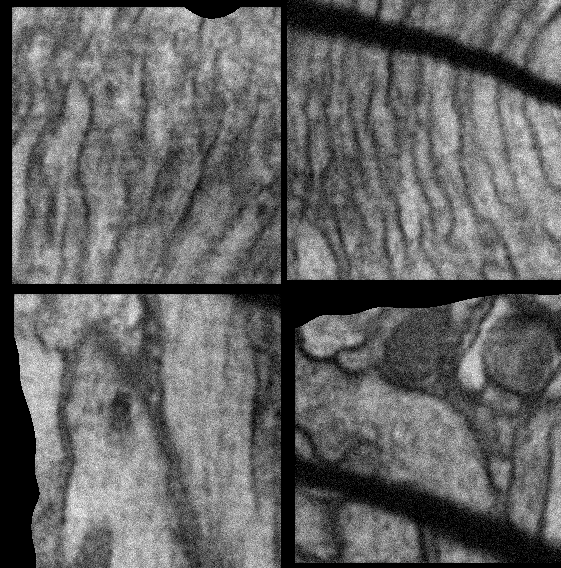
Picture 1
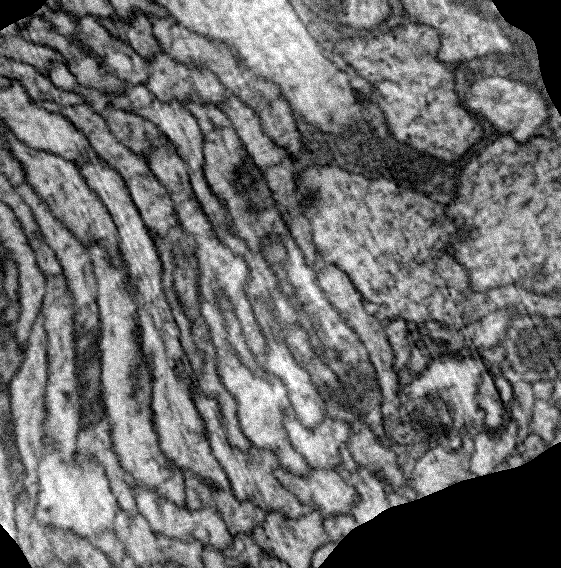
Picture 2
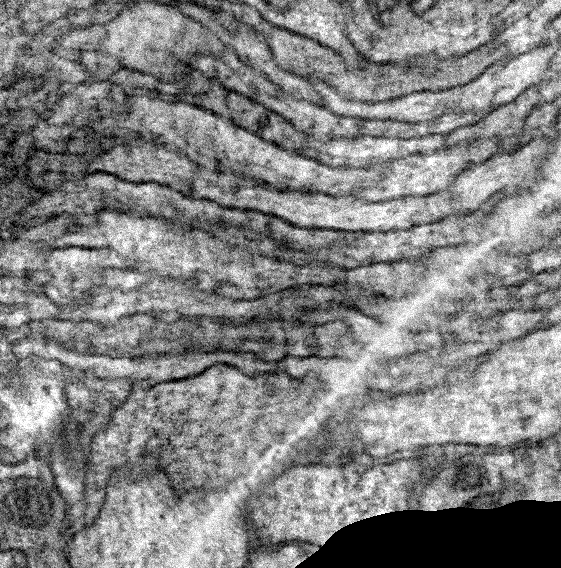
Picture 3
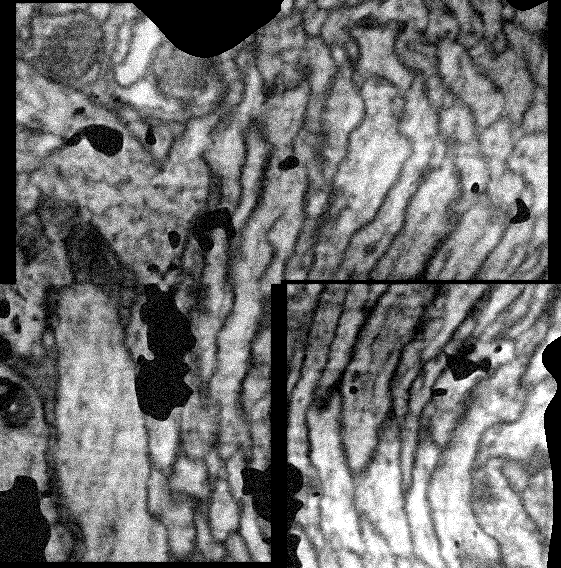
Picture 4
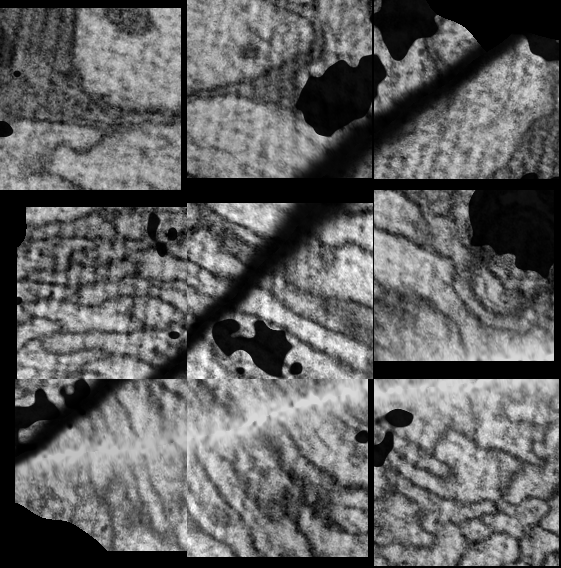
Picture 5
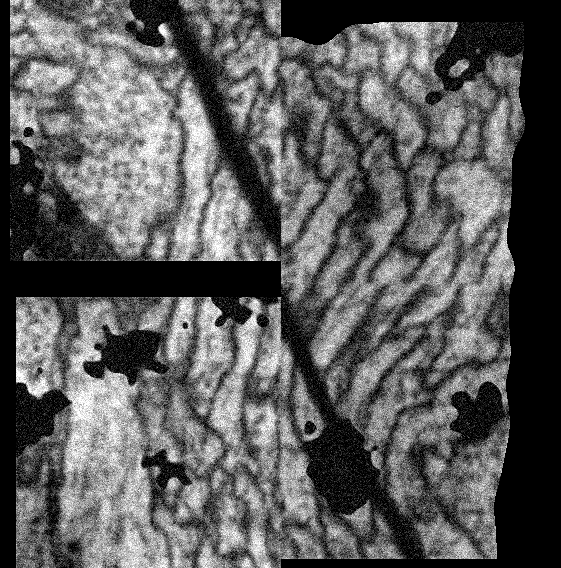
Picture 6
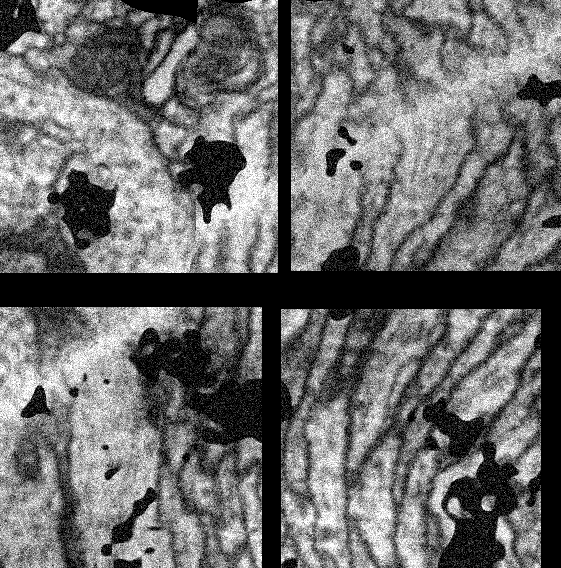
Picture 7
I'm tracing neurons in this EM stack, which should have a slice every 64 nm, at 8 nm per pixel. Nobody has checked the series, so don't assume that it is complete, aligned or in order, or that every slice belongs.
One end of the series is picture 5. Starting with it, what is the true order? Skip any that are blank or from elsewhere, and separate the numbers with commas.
5, 1, 7, 4, 6, 2, 3

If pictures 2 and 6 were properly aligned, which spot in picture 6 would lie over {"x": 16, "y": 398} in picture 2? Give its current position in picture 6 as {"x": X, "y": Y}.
{"x": 445, "y": 299}

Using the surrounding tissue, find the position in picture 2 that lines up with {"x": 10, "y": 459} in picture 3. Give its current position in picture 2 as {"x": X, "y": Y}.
{"x": 505, "y": 388}

